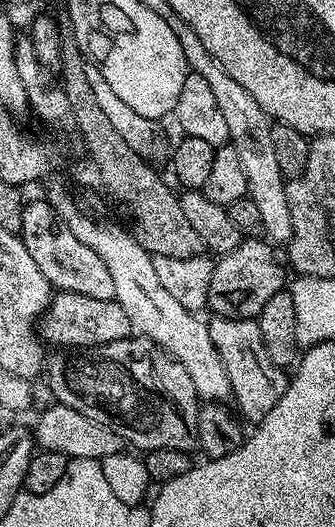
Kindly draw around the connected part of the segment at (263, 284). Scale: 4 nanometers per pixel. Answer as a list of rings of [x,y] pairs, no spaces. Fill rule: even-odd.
[[[247,238],[246,240],[240,241],[239,246],[237,248],[233,248],[233,252],[229,252],[228,254],[222,255],[215,262],[215,267],[213,268],[213,280],[209,280],[209,296],[207,297],[207,310],[210,311],[212,315],[218,316],[220,318],[253,318],[258,319],[259,313],[261,312],[261,308],[265,308],[265,304],[269,301],[273,296],[277,296],[277,292],[281,292],[285,289],[285,283],[283,283],[283,266],[284,263],[281,261],[279,263],[279,258],[274,254],[272,243],[267,240],[260,240],[258,238]]]

